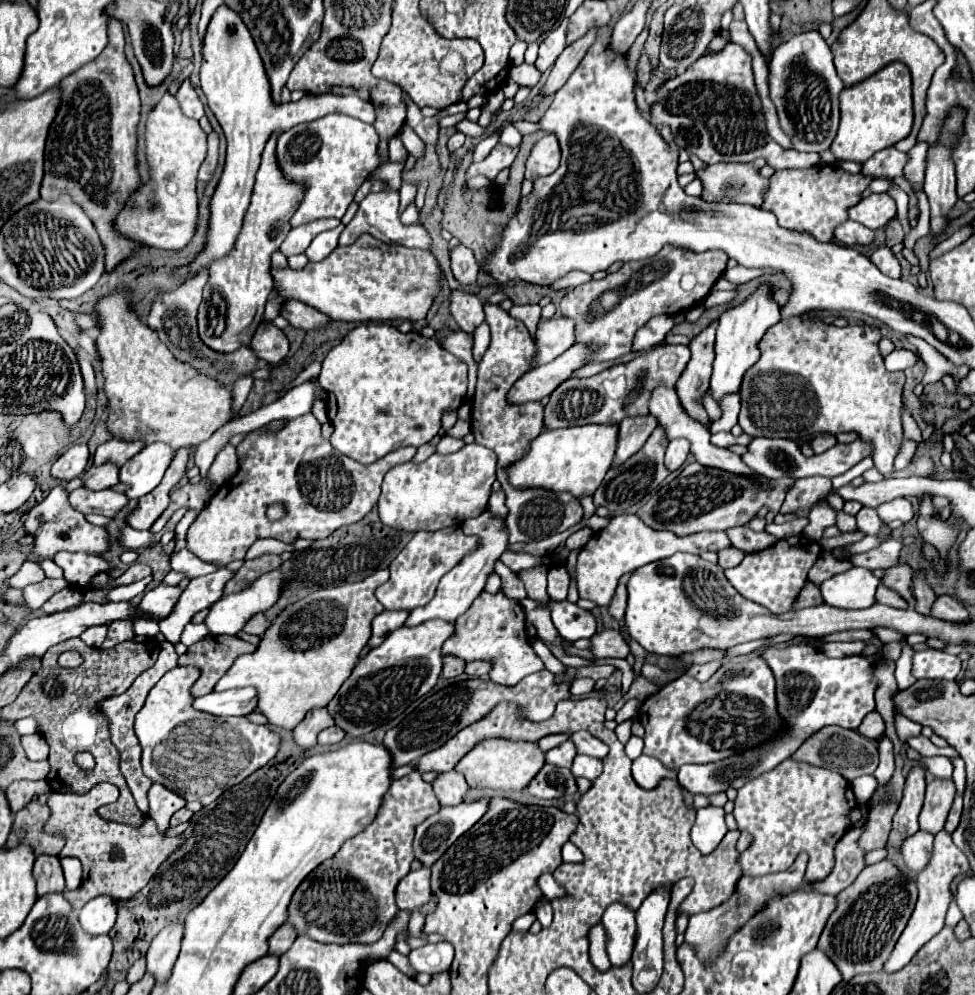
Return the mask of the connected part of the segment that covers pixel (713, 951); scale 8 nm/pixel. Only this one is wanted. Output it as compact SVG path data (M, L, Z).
M802 852L796 861L786 869L786 871L780 871L780 873L770 873L770 875L762 875L762 877L748 877L748 875L742 875L742 879L738 881L732 897L728 901L724 901L722 905L710 909L710 911L702 911L702 913L696 913L690 917L690 923L688 923L688 929L686 929L686 941L694 941L700 949L700 953L710 959L710 957L716 957L718 951L722 949L724 941L728 941L728 937L740 927L744 925L752 913L760 911L766 897L772 893L774 889L774 895L786 895L786 891L794 891L794 889L810 889L806 887L804 881L804 875L807 868L809 857L807 853Z

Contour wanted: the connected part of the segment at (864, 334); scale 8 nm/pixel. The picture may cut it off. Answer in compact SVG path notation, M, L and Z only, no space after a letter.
M790 317L768 329L760 343L762 357L744 377L740 397L742 411L738 417L740 427L746 433L762 433L762 437L782 437L796 439L818 433L856 433L864 441L874 443L874 461L876 469L884 477L934 477L936 465L926 455L914 455L910 465L902 471L894 469L894 459L904 441L902 429L902 387L904 373L890 373L884 367L884 359L878 351L878 341L882 339L876 325L846 325L834 327L818 321L804 321L802 317Z

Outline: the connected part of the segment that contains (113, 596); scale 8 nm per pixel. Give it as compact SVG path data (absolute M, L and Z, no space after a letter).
M149 575L148 577L130 585L114 588L108 593L107 599L108 601L114 602L131 600L135 596L143 593L152 579L153 576Z

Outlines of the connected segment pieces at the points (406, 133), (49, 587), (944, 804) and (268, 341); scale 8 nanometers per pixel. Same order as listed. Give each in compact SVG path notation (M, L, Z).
M404 123L402 125L402 129L398 131L398 137L402 139L402 143L404 143L404 147L408 149L408 153L414 157L414 159L418 159L418 157L422 157L422 153L424 153L424 143L422 143L422 139Z
M44 579L40 583L32 583L32 585L24 587L28 607L30 609L40 609L54 593L58 593L64 587L68 587L68 583L64 583L64 579Z
M934 779L932 783L928 783L926 801L920 813L922 831L936 835L944 827L954 795L956 795L956 787L952 779Z
M272 323L266 327L260 325L250 345L252 349L256 349L256 355L260 355L260 359L268 363L280 363L290 351L286 335L280 329L276 329Z

